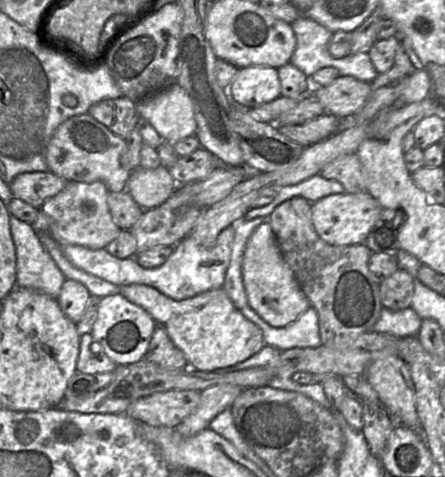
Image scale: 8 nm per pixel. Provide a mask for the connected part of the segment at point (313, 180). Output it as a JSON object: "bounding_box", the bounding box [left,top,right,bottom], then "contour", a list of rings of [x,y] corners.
{"bounding_box":[244,174,345,220],"contour":[[[320,174],[311,176],[299,183],[279,188],[274,200],[262,207],[250,208],[244,215],[244,220],[268,216],[281,203],[293,197],[300,196],[310,203],[332,194],[345,193],[341,183],[323,178]]]}

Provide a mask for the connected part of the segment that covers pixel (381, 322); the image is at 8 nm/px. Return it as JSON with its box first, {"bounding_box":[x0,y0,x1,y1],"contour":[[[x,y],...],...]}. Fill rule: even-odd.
{"bounding_box":[370,306,422,337],"contour":[[[411,306],[398,311],[383,307],[379,319],[370,332],[390,334],[397,337],[417,336],[421,322],[422,319]]]}

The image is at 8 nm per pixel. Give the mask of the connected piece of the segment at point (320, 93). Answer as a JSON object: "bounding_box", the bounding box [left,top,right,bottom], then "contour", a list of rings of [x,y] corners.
{"bounding_box":[311,75,371,118],"contour":[[[339,75],[331,84],[311,89],[325,109],[325,114],[345,118],[356,113],[371,93],[371,83],[353,76]]]}

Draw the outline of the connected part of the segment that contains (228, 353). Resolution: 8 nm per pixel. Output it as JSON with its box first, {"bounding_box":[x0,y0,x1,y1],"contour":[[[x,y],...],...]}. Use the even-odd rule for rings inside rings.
{"bounding_box":[120,284,265,372],"contour":[[[143,284],[121,286],[120,294],[145,309],[157,325],[164,328],[193,370],[211,372],[233,366],[250,358],[265,346],[261,329],[235,307],[223,288],[209,290],[184,300],[174,300],[156,288]]]}

